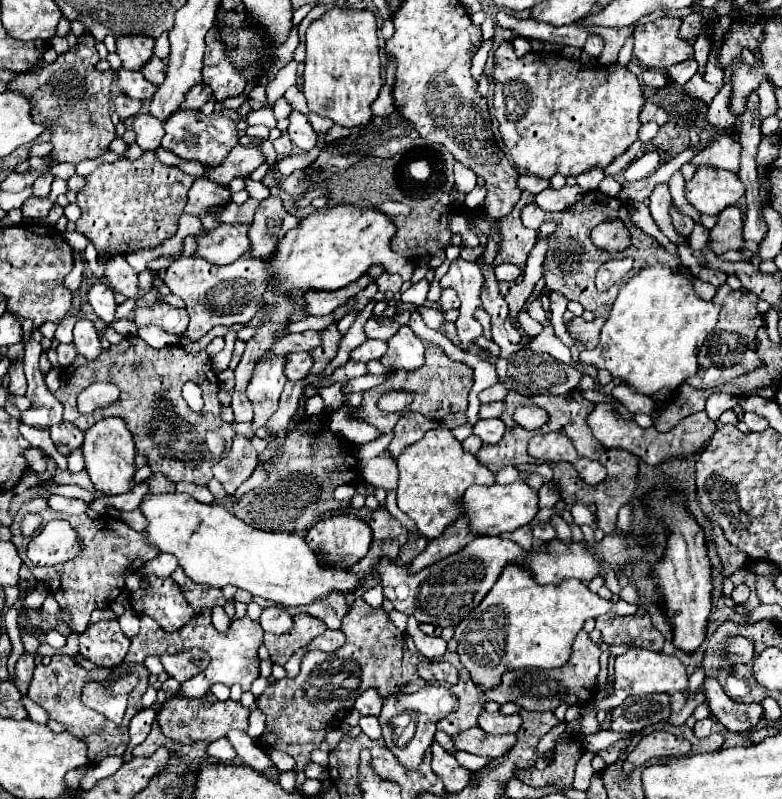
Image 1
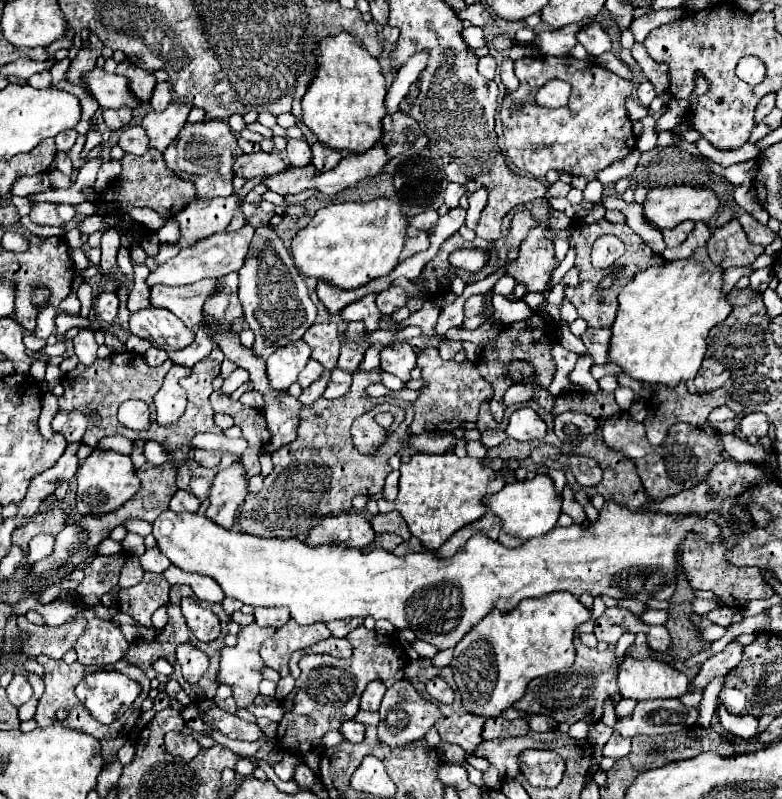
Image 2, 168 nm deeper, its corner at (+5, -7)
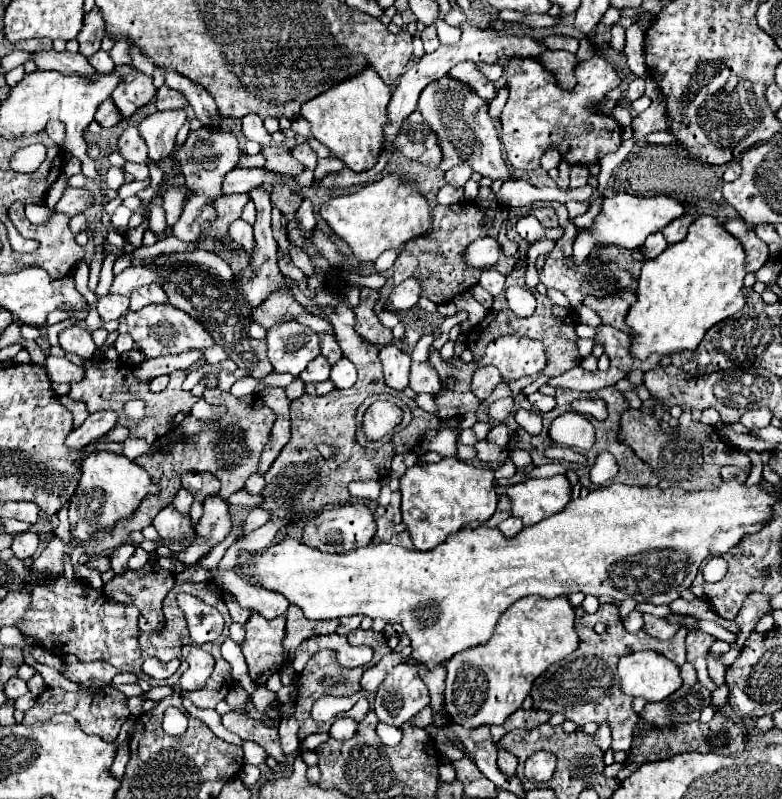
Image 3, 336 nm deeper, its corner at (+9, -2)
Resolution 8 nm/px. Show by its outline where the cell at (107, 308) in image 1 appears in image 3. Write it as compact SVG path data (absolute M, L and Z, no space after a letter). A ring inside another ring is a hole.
M111 293L101 295L101 297L99 297L99 303L97 303L97 311L99 311L99 315L101 315L103 321L119 319L121 313L123 313L127 307L129 307L129 297L123 297L123 295L111 297Z

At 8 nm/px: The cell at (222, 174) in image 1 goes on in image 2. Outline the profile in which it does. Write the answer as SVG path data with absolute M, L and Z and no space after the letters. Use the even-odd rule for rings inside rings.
M267 152L243 154L235 162L235 174L243 176L243 178L271 176L271 174L279 174L287 168L289 168L289 162L285 162L277 154L267 154Z

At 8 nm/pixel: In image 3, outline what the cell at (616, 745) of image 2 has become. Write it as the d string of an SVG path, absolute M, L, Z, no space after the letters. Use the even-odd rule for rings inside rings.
M613 603L601 605L597 609L597 613L593 613L593 615L583 613L581 607L577 609L575 629L579 633L579 647L569 657L565 657L557 665L551 665L545 673L541 673L535 679L533 689L531 689L531 699L533 699L533 709L541 709L541 711L549 711L549 713L563 713L567 719L569 719L569 711L577 711L577 703L587 703L583 707L583 711L591 711L591 721L597 721L597 723L609 721L611 731L613 731L611 749L613 751L629 751L633 727L637 723L637 713L631 707L633 699L621 691L619 681L615 677L617 661L621 655L629 655L629 653L635 653L641 649L653 649L681 667L687 661L685 659L687 629L681 627L673 639L659 641L659 639L647 637L647 633L643 633L643 631L639 631L637 635L627 633L623 623L611 615L619 615L619 609ZM595 623L607 623L607 633L597 635L593 631Z

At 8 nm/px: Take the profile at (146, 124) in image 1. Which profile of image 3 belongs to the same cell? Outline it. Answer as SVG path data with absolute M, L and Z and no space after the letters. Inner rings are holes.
M127 127L119 139L117 139L117 145L119 145L119 153L127 159L127 161L133 161L133 163L145 163L147 161L147 145L143 141L143 137L139 137L139 131L137 127Z

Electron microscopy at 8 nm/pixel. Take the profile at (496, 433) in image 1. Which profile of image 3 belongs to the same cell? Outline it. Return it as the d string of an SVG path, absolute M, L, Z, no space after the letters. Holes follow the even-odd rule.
M497 423L491 431L489 431L489 435L487 435L487 441L491 441L491 443L497 443L499 447L505 447L507 445L507 441L509 441L509 433L507 433L507 425L505 423Z

